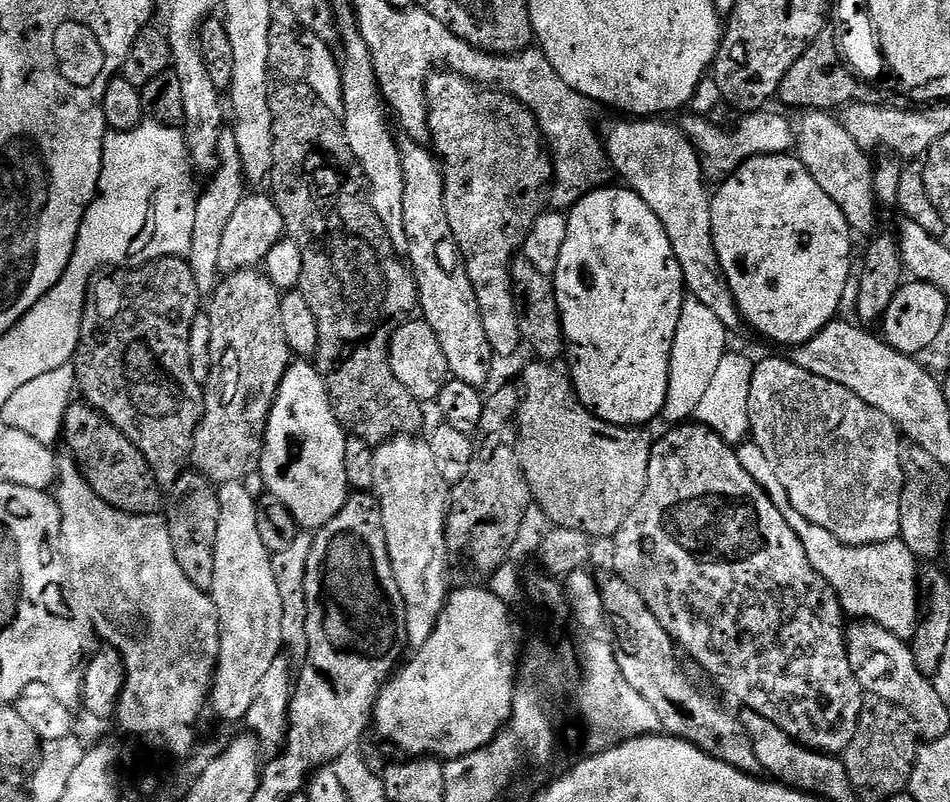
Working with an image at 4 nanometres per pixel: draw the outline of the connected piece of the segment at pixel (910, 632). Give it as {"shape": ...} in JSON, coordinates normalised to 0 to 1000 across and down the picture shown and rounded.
{"shape":[[[783,551],[775,559],[777,576],[781,576],[781,586],[802,606],[802,611],[819,631],[823,646],[832,651],[832,661],[840,666],[844,681],[848,686],[848,696],[857,706],[884,747],[884,754],[894,769],[905,776],[917,776],[928,781],[946,798],[959,799],[967,781],[969,766],[969,733],[966,727],[966,698],[947,671],[934,673],[931,678],[908,678],[899,682],[888,678],[874,661],[865,661],[865,656],[857,656],[853,646],[844,646],[836,631],[832,631],[832,616],[827,616],[827,606],[815,591],[806,566],[794,551]]]}

